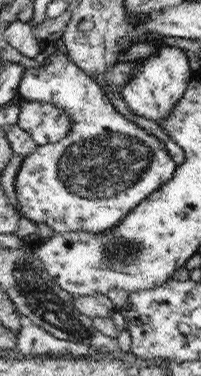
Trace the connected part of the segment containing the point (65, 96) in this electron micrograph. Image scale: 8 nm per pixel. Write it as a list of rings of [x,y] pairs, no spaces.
[[[56,50],[49,56],[49,64],[25,72],[20,87],[24,99],[53,103],[65,109],[73,119],[73,131],[63,141],[49,146],[39,145],[33,155],[24,161],[18,175],[17,189],[24,215],[35,222],[49,225],[55,234],[89,231],[101,235],[117,227],[127,213],[167,183],[179,167],[169,156],[163,142],[117,112],[104,89],[93,81],[93,76],[69,57],[66,51]]]

